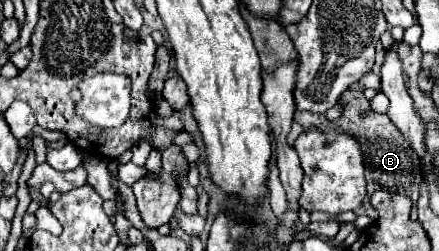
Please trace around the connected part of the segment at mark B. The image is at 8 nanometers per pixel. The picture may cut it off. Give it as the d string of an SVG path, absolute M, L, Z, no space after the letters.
M346 89L340 97L344 101L342 107L342 115L334 121L328 121L326 115L320 113L312 113L312 111L298 111L294 115L294 121L300 123L304 129L310 127L318 127L318 129L342 129L342 131L350 131L358 137L358 141L362 141L362 151L366 153L366 181L368 181L368 193L366 193L366 201L360 205L360 209L356 209L356 215L368 215L372 219L378 219L378 213L374 211L374 207L370 205L370 197L374 191L378 189L386 189L390 193L406 193L412 199L414 211L412 215L416 217L416 201L418 201L418 187L422 181L422 169L420 169L420 161L418 155L410 149L410 145L406 145L406 139L402 137L402 133L398 133L398 129L394 127L394 123L388 119L388 115L380 115L374 113L370 109L368 99L364 97L362 91L358 89Z

